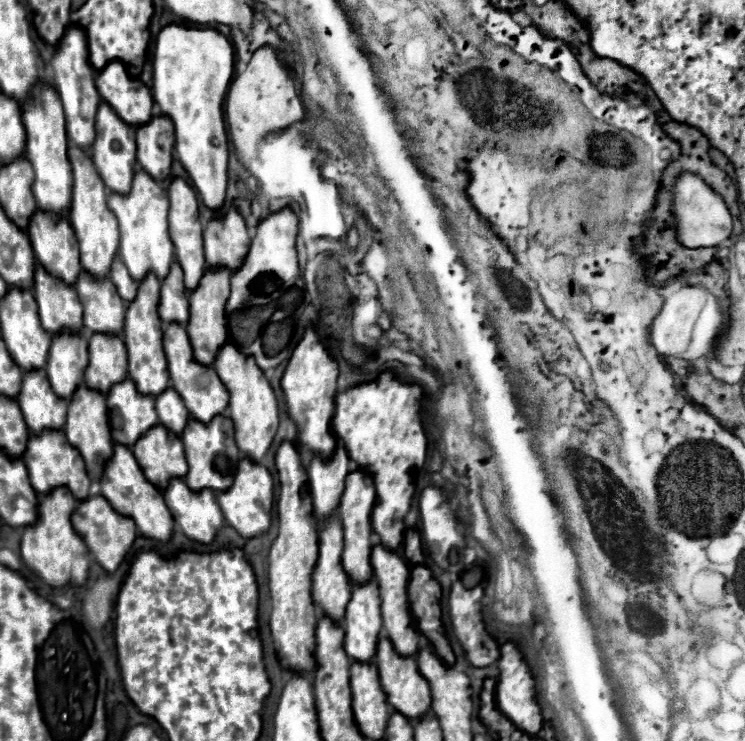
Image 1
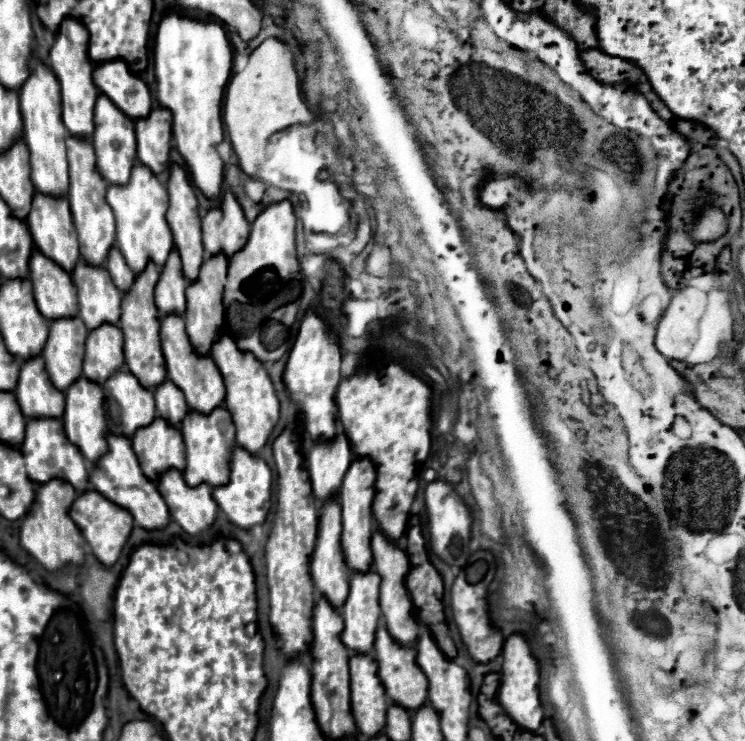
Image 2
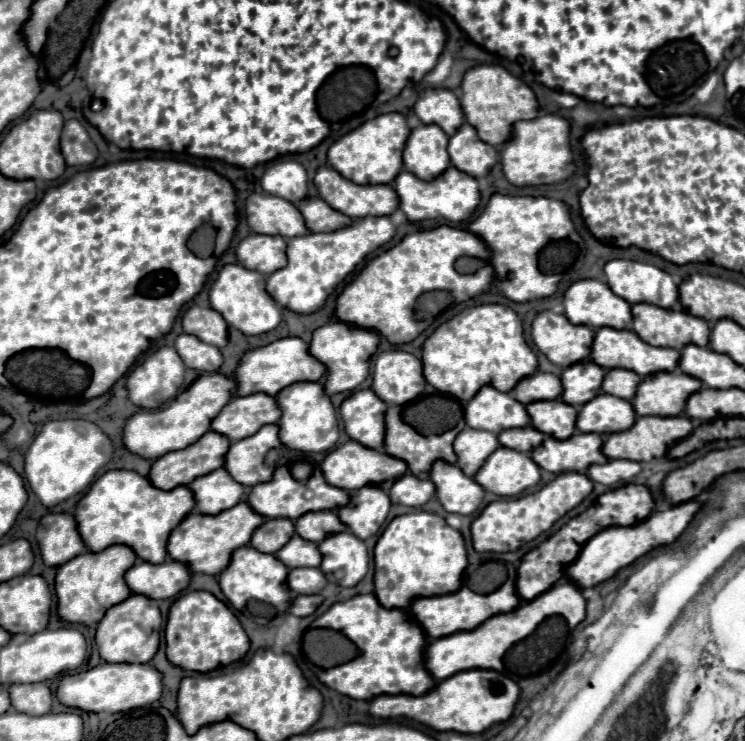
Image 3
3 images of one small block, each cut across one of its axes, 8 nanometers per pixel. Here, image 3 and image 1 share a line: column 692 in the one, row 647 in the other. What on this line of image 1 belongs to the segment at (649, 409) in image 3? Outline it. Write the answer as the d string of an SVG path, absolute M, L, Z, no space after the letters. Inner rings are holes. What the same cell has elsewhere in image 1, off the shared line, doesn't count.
M382 636L380 644L376 648L376 660L374 660L374 664L378 666L382 690L386 692L388 704L396 712L400 712L402 716L406 716L410 722L422 720L430 712L432 694L430 694L430 688L428 688L428 682L424 680L424 676L420 676L416 660L404 660L402 656L396 656L396 652L392 652L392 642Z

